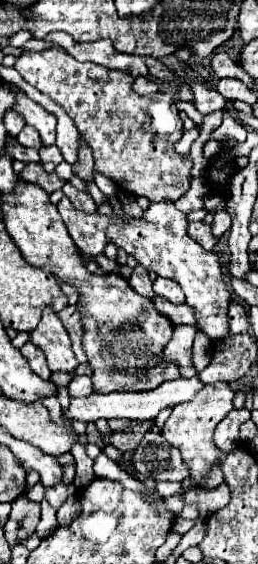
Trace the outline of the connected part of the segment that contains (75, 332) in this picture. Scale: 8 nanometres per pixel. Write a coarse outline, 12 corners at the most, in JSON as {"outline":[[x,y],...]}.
{"outline":[[76,306],[58,314],[70,334],[78,362],[86,362],[82,350],[82,322]]}

